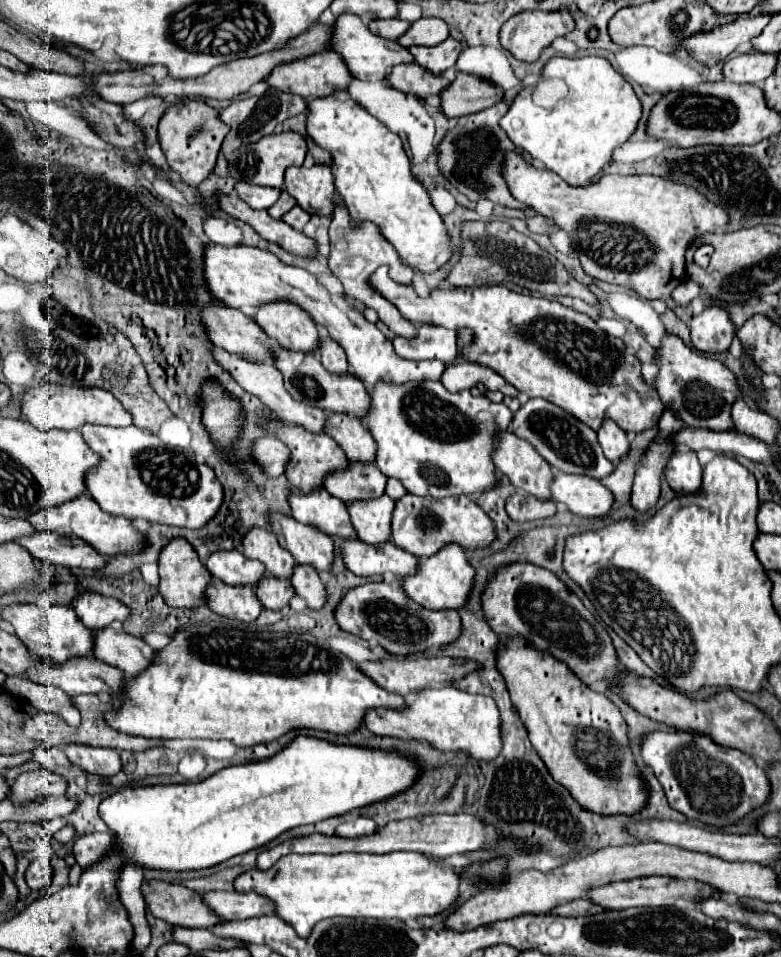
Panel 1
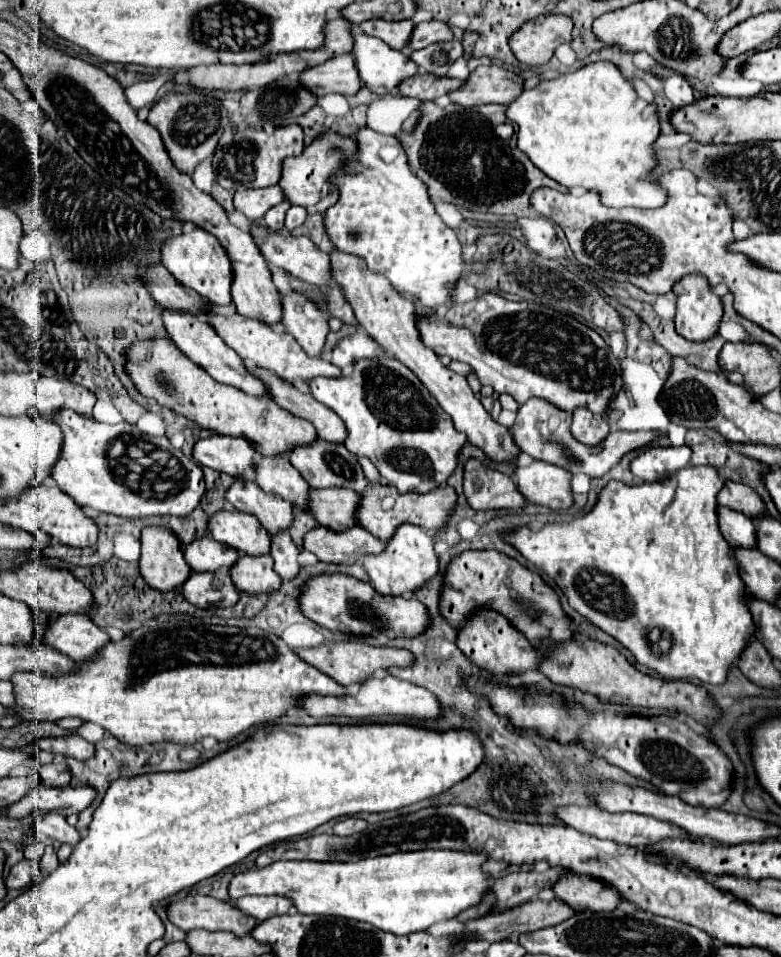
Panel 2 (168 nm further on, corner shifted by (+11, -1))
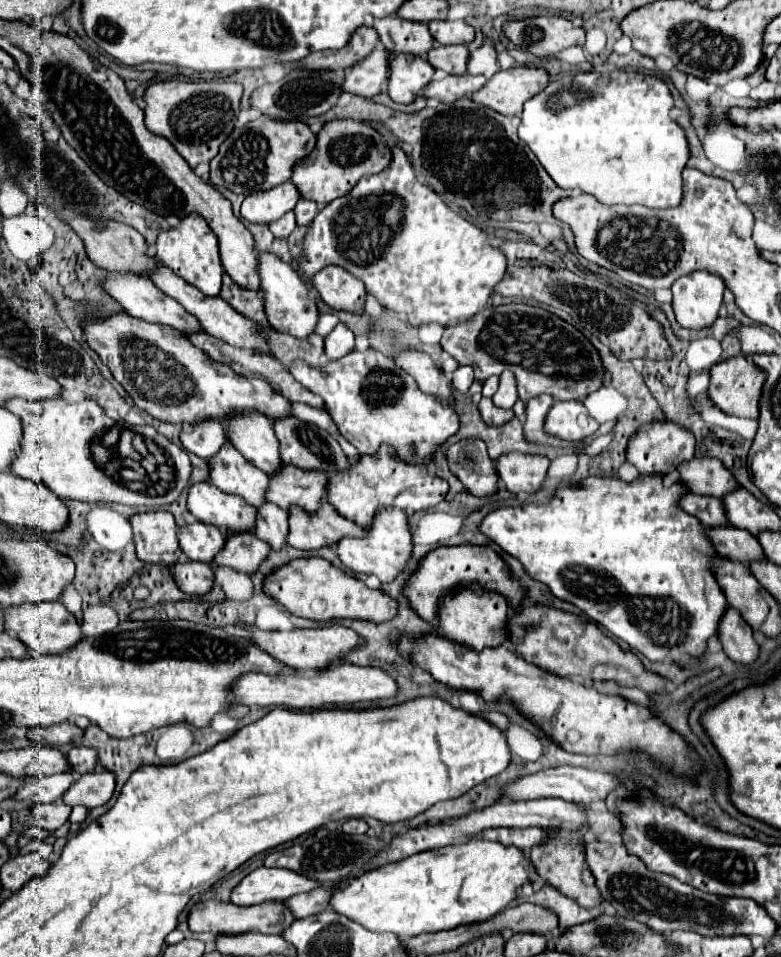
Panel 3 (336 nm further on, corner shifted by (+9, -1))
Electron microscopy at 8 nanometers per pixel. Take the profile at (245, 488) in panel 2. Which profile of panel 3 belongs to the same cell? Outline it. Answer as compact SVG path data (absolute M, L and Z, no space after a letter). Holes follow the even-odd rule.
M223 447L211 465L211 483L219 487L223 493L239 495L255 509L259 509L267 499L269 489L269 475L251 467L243 455L235 447Z

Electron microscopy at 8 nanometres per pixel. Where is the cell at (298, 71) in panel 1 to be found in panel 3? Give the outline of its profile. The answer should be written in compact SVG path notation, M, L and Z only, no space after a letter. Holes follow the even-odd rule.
M377 43L365 59L347 69L341 91L361 97L377 95L381 91L381 83L387 79L387 55L389 51L381 43Z

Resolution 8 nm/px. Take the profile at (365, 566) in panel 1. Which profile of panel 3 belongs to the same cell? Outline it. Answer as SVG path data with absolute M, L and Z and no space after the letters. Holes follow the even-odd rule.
M323 503L321 511L307 515L299 507L289 511L289 537L287 543L295 549L313 551L321 547L333 547L343 537L363 537L367 531L349 519L341 517L331 503Z

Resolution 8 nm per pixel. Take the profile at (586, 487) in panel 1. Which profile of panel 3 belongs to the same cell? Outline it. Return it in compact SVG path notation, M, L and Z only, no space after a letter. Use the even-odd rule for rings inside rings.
M509 453L497 459L497 473L511 493L537 493L547 479L549 463L549 457L543 455Z

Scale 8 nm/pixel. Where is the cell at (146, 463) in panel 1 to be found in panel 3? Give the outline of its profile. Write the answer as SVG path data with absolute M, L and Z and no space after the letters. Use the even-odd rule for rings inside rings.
M61 397L47 401L9 399L5 409L23 421L23 449L11 471L23 479L47 485L63 501L121 503L131 507L161 507L179 499L189 487L189 455L157 433L151 425L133 427L111 419L95 401L67 403Z

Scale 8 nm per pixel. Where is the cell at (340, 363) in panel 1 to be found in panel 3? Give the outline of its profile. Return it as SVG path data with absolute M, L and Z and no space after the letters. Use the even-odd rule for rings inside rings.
M261 253L259 275L261 275L263 301L265 301L265 313L269 325L275 327L275 331L279 333L289 333L297 339L307 339L309 335L313 335L319 321L319 309L309 295L309 287L299 279L299 275L291 269L291 265L279 261L275 255Z

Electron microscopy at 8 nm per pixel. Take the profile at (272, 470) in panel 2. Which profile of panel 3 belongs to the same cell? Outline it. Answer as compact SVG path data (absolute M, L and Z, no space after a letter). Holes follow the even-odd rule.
M259 413L233 415L229 419L231 443L239 453L267 475L275 475L283 467L279 455L279 439L273 431L273 421Z

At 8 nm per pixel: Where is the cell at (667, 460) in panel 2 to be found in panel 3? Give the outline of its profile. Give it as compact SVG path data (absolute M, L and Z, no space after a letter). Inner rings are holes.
M667 421L655 423L655 427L643 427L643 431L639 431L639 435L635 435L635 439L631 439L631 443L627 445L627 461L633 463L641 475L647 473L663 475L665 487L670 487L678 479L679 465L691 461L693 453L695 453L695 437L691 435L691 431L675 427L673 423Z

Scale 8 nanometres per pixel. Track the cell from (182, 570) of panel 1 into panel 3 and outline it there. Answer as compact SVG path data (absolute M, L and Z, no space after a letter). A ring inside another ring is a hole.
M149 511L131 517L137 557L145 563L171 567L181 561L181 547L175 519L167 511Z

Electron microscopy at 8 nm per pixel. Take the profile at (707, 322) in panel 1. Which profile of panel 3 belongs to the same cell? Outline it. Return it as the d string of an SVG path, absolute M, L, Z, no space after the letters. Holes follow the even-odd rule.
M709 271L679 277L673 287L673 311L685 329L705 329L715 323L723 305L725 283Z

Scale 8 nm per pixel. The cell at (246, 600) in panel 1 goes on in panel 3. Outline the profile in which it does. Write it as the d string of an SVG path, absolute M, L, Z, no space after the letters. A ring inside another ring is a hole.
M179 561L173 567L173 579L187 595L205 595L213 589L213 569L207 563Z

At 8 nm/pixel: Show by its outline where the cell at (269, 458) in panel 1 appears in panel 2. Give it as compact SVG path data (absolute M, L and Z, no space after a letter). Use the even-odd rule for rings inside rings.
M211 435L193 445L193 459L199 465L235 477L253 469L255 449L245 437Z

